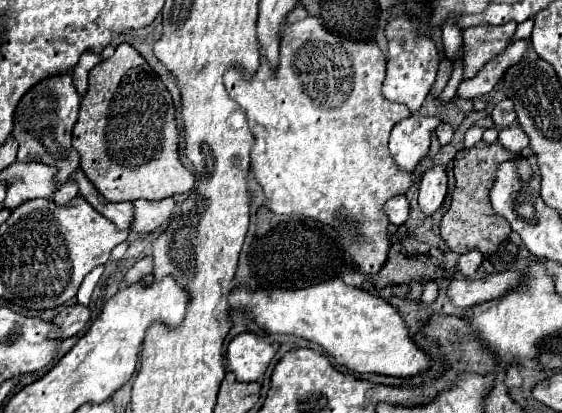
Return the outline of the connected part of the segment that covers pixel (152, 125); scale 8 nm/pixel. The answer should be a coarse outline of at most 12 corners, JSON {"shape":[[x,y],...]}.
{"shape":[[128,43],[90,71],[72,147],[108,201],[190,193],[176,107]]}

